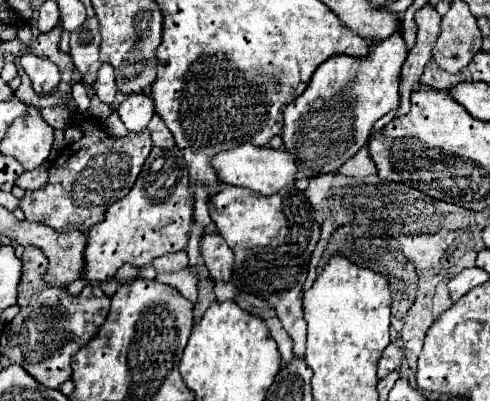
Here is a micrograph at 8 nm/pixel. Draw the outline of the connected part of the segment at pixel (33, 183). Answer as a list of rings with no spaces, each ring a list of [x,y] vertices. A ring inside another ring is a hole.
[[[44,161],[38,169],[22,173],[22,175],[16,179],[16,185],[18,185],[20,189],[24,189],[24,191],[42,189],[42,187],[48,183],[48,167],[50,167],[50,161]]]

